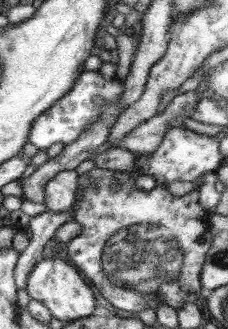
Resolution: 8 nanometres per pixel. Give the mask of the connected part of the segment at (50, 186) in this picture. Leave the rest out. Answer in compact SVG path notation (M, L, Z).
M66 170L47 183L45 200L49 210L60 213L73 208L78 198L78 178L76 170Z

